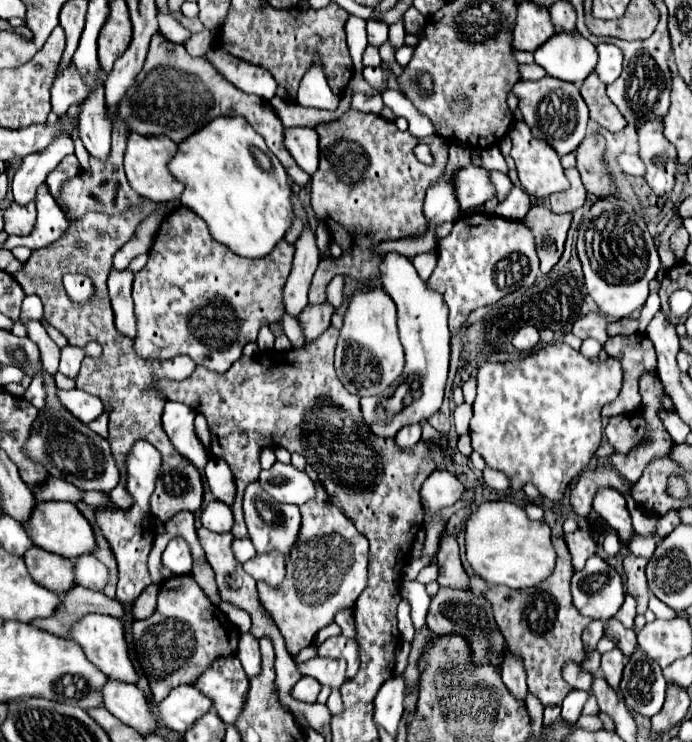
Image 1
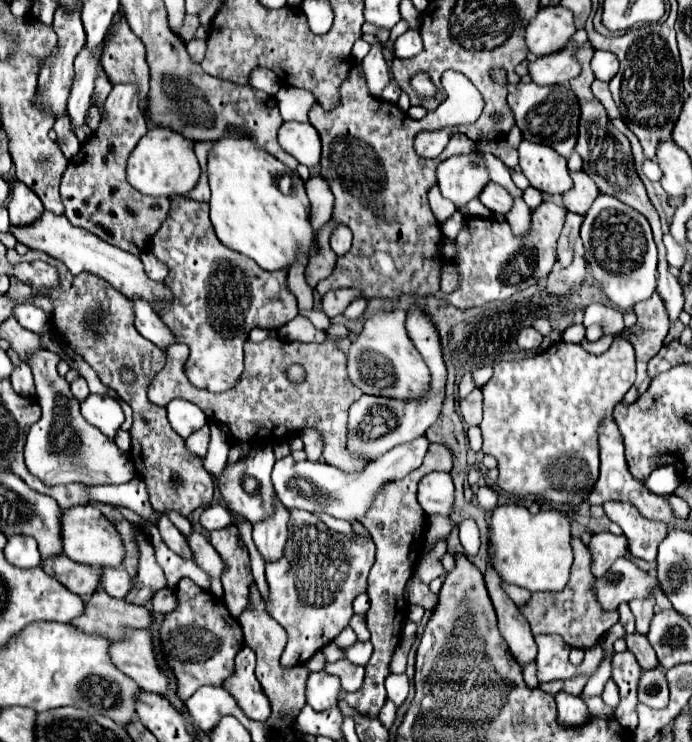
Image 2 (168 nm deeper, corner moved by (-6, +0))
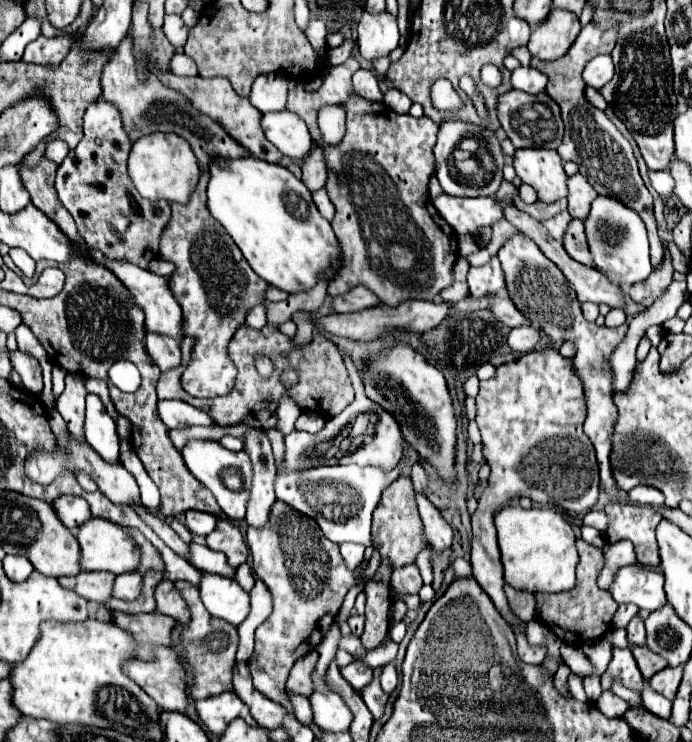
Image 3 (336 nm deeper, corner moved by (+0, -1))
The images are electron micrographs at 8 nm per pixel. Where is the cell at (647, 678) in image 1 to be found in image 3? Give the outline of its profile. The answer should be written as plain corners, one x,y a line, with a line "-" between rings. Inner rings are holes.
645,683
643,691
641,691
641,697
643,697
643,707
647,711
651,711
653,715
657,715
661,719
669,717
669,713
671,713
671,701
665,699
661,693
653,691
649,683

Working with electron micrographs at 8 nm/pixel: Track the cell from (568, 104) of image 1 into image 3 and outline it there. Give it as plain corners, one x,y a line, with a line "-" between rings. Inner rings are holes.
509,91
499,97
497,103
497,117
501,121
501,127
505,129
511,143
519,147
541,147
541,149
557,149
563,143
563,119
561,119
561,107
547,95
537,93
529,95
525,91

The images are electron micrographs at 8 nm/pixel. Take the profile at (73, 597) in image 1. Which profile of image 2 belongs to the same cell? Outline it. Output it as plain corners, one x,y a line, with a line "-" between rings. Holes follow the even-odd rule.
99,590
87,598
83,616
75,618
71,624
89,634
123,640
123,628
149,628
153,624
153,616
147,606
127,604
125,600
117,600

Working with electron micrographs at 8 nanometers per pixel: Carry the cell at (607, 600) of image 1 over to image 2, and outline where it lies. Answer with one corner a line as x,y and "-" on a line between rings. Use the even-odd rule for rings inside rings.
619,558
609,572
595,582
595,594
603,610
617,610
621,602
631,602
635,598
645,600
647,596
655,596
657,590
657,578
639,570
627,558

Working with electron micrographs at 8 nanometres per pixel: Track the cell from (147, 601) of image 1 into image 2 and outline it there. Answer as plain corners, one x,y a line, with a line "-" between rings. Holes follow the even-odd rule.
161,588
161,590
153,596
153,600
151,600
151,608
153,608
153,612
157,612
157,614
169,614
169,612
173,612
173,610
177,608
175,590
171,590
171,588

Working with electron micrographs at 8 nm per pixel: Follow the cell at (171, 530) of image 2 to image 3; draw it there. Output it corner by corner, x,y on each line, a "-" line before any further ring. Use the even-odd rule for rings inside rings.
191,543
189,545
189,559
187,559
195,569
207,571
207,573
215,573
221,577
233,577
235,569
231,569
227,565
227,559
223,553
211,551
207,545
199,545
199,543

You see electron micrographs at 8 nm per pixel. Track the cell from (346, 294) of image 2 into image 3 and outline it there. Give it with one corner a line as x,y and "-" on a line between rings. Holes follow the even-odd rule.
357,285
351,291
333,297
333,311
335,313
351,313
351,311
361,311
367,307
375,307
381,305
381,301
377,301
377,297
373,293
369,293
369,289

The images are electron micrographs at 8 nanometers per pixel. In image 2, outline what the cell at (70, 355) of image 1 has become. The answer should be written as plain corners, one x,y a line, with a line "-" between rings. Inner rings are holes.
77,378
77,380
71,384
71,392
73,392
73,396
75,396
79,402
83,402
83,400
89,396
89,386
87,386
85,378

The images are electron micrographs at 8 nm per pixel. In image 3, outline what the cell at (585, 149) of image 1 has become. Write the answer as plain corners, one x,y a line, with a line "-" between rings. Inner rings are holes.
589,23
587,27
581,29
579,37
575,39
575,43
569,47
569,51
561,59
555,59
555,61
533,59
531,67
545,71
545,75
549,77
547,93
561,105
561,115
563,115
563,123
565,123
565,141
563,141
561,149
557,149
557,153
561,155
563,161
575,161
579,165
579,173
589,179
589,183
593,185
593,189
599,195
619,199
623,205
635,209
641,215
643,223
647,225
647,233
649,233
651,263
653,263
653,267
661,267
665,247
657,235
657,223
653,217
653,197
647,191
647,187
639,175
631,143
619,133
619,129
607,119
607,115
603,111
599,111
585,99
585,81
581,77
585,63
601,53
611,53
615,41
617,41
615,29
601,31
593,23

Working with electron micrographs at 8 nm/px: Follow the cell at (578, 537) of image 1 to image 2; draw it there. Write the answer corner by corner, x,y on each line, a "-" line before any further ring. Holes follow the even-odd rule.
601,532
601,534
593,534
593,540
589,544
591,554
593,554
593,574
605,576
607,568
621,556
625,556
629,552
627,548
627,538
625,536
615,536
611,532

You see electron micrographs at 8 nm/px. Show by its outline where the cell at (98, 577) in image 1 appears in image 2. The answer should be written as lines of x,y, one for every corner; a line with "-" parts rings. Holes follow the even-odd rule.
123,566
119,568
103,568
103,578
101,578
101,588
111,594
113,598
125,598
127,592
133,588
133,580
127,574

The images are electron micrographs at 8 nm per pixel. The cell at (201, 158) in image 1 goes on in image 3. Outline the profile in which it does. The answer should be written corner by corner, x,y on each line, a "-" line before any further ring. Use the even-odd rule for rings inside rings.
217,157
209,165
209,173
211,173
207,187
209,213
217,223
225,227
235,245
247,257
251,269
273,287
279,287
287,293
311,289
323,275
323,271
331,265
331,259
337,257
337,237
331,225
319,215
305,183
297,179
283,165
261,161
257,157
239,157
239,159

